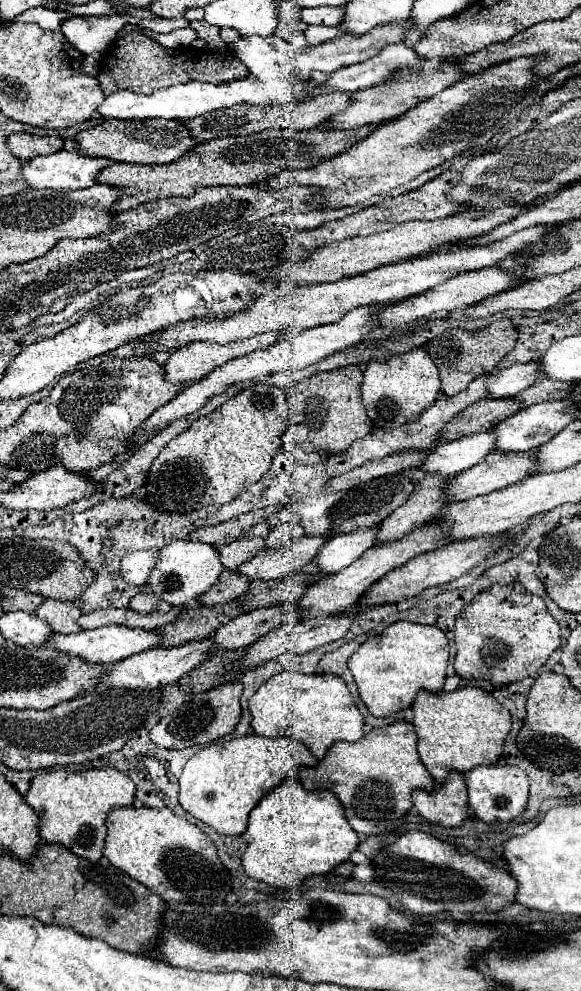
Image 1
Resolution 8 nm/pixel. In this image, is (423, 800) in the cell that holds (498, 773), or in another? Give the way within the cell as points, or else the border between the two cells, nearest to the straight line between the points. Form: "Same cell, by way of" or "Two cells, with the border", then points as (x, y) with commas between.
Two cells, with the border (463, 774), (465, 788), (467, 790), (469, 808), (471, 808), (472, 810), (472, 815)

